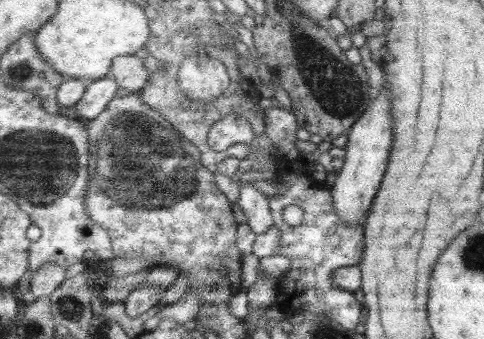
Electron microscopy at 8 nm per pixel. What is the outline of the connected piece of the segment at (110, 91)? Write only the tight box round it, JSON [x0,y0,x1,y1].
[75,75,119,122]

